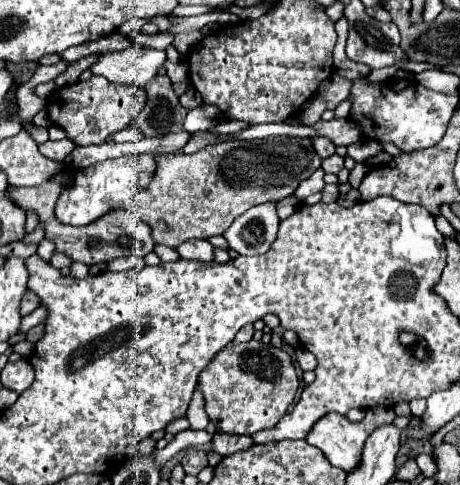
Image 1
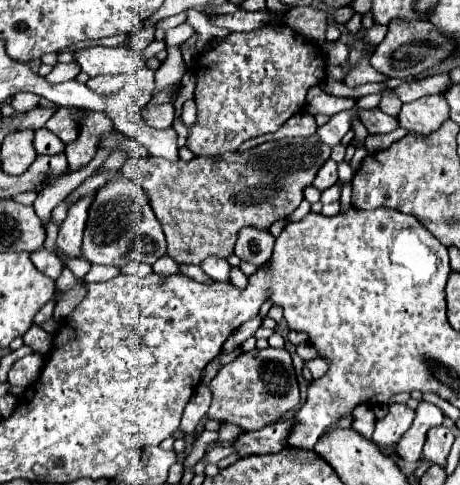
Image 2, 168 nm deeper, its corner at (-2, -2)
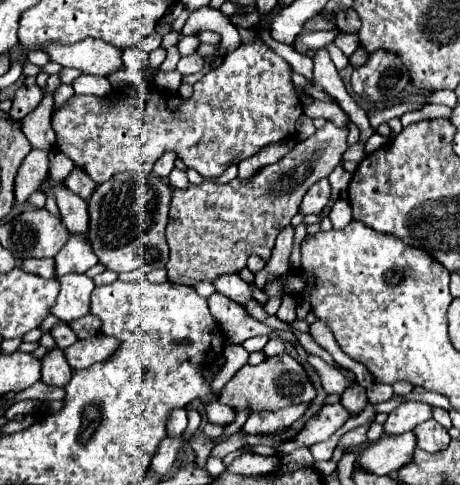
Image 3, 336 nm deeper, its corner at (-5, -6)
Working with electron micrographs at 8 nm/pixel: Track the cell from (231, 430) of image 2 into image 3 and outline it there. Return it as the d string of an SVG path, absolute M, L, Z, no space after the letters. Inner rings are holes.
M294 406L294 408L286 408L286 410L278 410L278 412L256 412L250 414L246 424L242 426L242 432L246 434L266 434L266 432L276 432L282 430L286 426L290 426L292 422L296 422L302 414L304 414L306 406Z

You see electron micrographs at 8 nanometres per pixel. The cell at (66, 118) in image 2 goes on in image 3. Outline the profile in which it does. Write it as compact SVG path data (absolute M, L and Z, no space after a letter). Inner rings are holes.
M260 36L252 44L242 44L234 52L222 58L222 64L212 68L202 80L194 84L194 96L184 100L178 112L166 108L166 96L156 88L134 88L116 94L118 104L104 108L96 96L74 94L62 110L52 114L52 126L56 132L56 148L64 152L76 166L84 168L88 176L102 184L118 172L144 172L150 174L154 162L166 152L176 152L188 168L194 168L204 178L220 176L230 164L240 162L256 154L262 146L284 140L294 134L294 124L302 116L302 104L298 90L292 82L292 66L280 58Z

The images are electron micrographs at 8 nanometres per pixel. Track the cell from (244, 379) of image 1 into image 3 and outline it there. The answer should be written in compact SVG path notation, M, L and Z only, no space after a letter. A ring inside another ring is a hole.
M278 354L272 358L266 358L262 364L252 366L244 364L232 380L228 380L220 392L220 402L228 404L232 410L250 410L250 412L278 412L288 406L296 404L308 404L316 396L314 386L310 384L304 368L290 356L290 354Z

